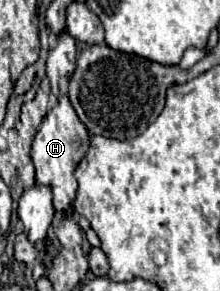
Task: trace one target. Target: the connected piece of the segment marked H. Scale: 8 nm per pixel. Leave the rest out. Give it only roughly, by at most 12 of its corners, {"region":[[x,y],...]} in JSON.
{"region":[[69,97],[43,117],[31,149],[37,183],[71,211],[89,147]]}

